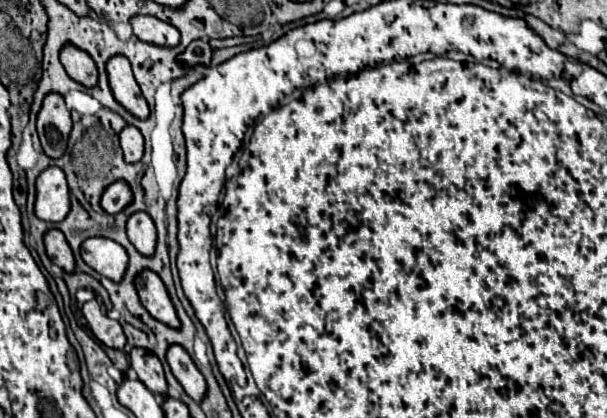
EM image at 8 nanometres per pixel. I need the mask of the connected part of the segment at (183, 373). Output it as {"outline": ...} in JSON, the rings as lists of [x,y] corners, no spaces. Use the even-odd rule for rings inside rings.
{"outline":[[[169,345],[167,363],[169,363],[175,379],[183,385],[185,393],[195,401],[201,401],[205,395],[207,383],[205,383],[201,371],[195,367],[189,353],[181,345]]]}

